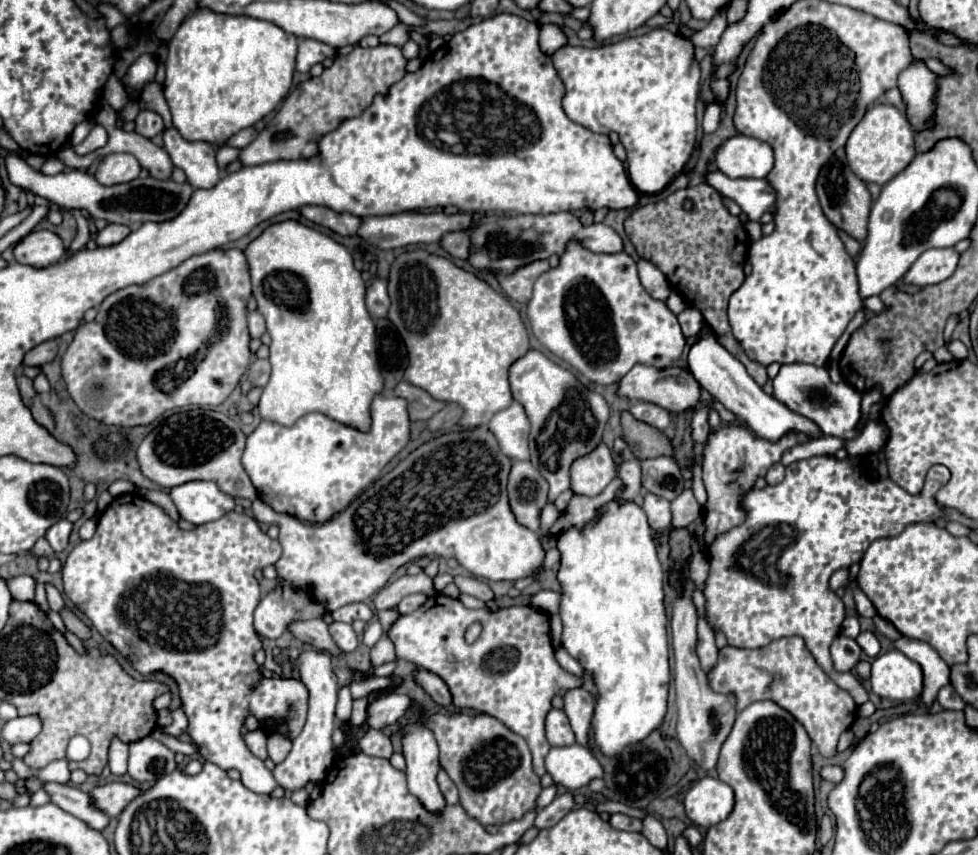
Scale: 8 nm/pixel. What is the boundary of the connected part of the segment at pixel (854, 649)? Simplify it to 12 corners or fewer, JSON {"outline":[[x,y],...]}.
{"outline":[[839,634],[831,643],[837,671],[851,671],[861,659],[853,639]]}

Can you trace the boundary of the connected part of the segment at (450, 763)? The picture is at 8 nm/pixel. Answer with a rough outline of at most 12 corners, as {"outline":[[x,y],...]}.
{"outline":[[435,713],[439,763],[481,825],[535,809],[529,747],[485,713]]}

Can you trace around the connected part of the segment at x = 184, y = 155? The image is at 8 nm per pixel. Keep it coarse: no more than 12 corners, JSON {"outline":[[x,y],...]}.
{"outline":[[165,129],[165,149],[195,189],[221,179],[215,147]]}

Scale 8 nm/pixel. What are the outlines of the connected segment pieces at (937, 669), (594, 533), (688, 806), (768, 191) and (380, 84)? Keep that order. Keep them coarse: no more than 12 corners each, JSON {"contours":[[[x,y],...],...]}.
{"contours":[[[903,637],[895,647],[925,675],[921,700],[928,708],[949,683],[949,665],[925,641]],[[615,499],[561,551],[561,645],[603,753],[659,729],[663,567]],[[703,777],[685,795],[685,811],[703,827],[725,821],[733,789]],[[709,173],[707,183],[733,199],[749,221],[775,213],[767,179],[729,179]],[[355,45],[295,87],[241,165],[303,159],[403,79],[395,45]]]}

